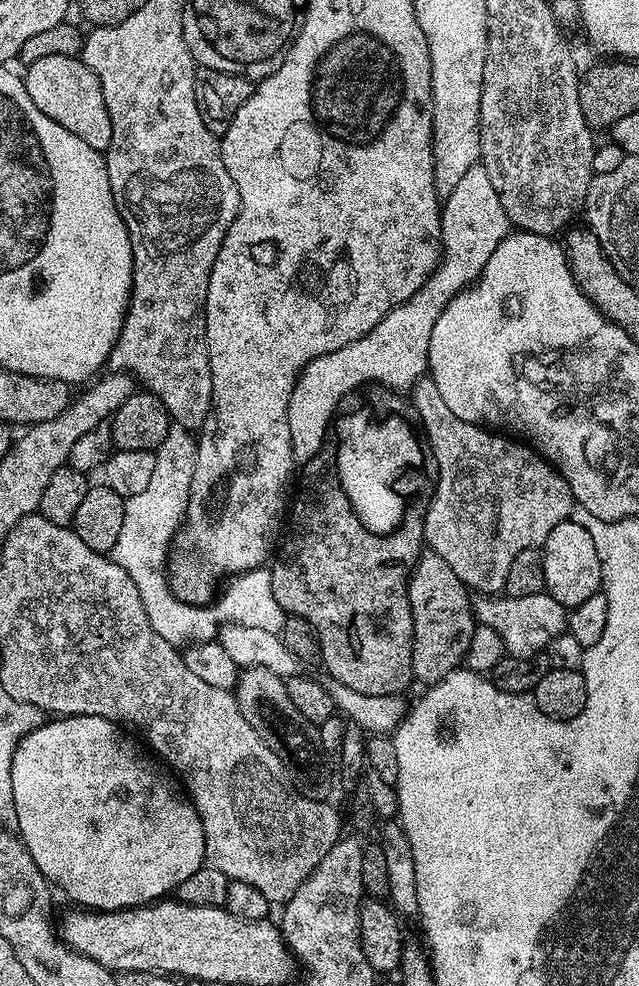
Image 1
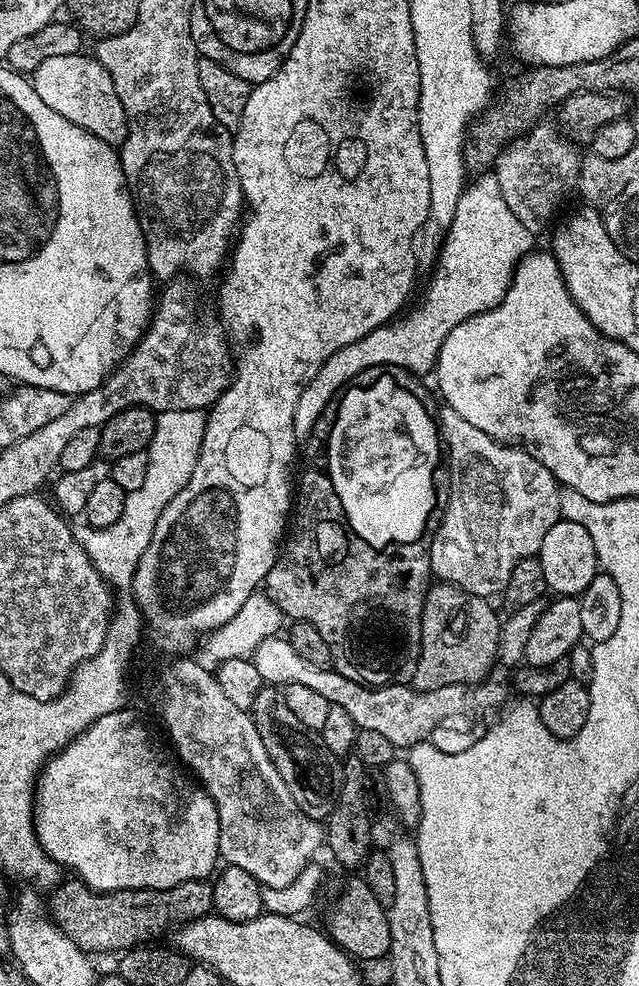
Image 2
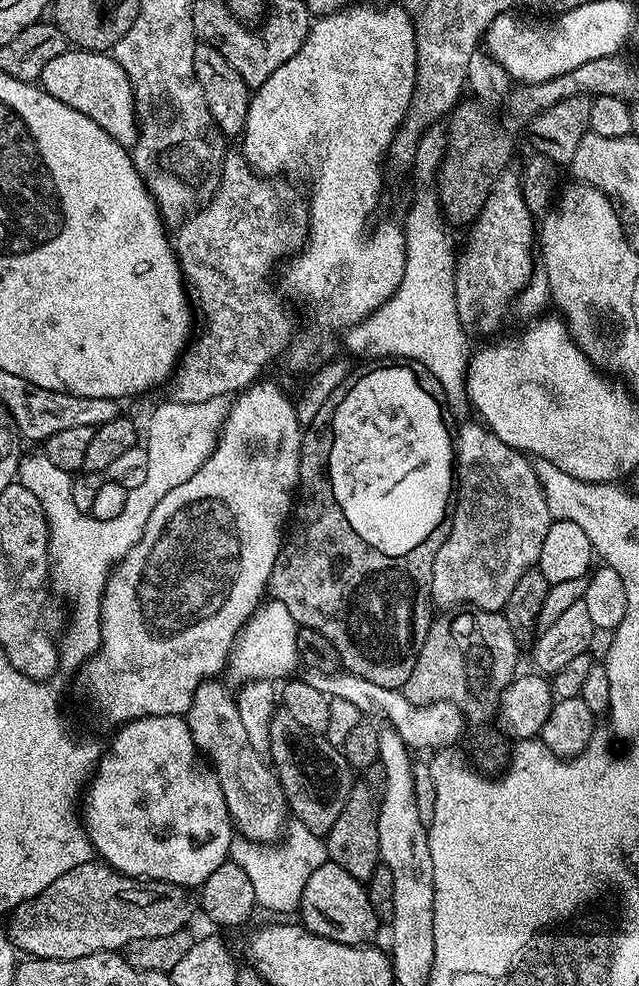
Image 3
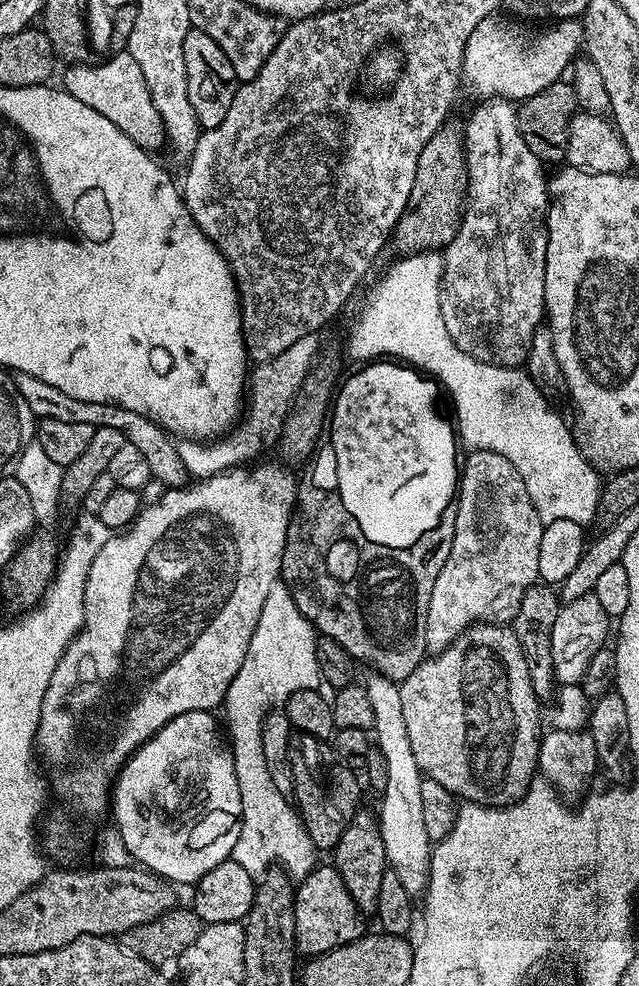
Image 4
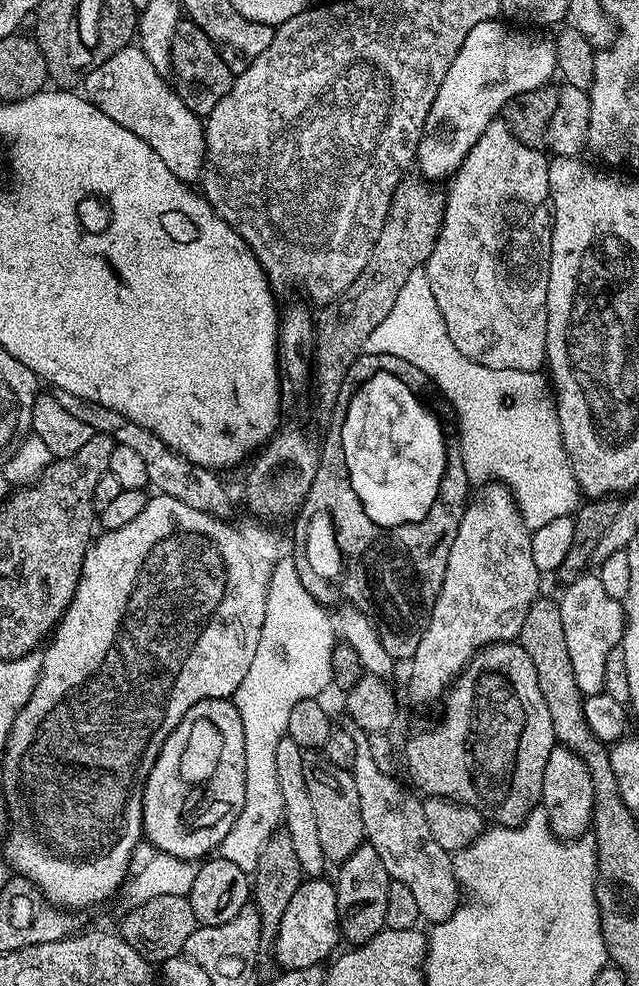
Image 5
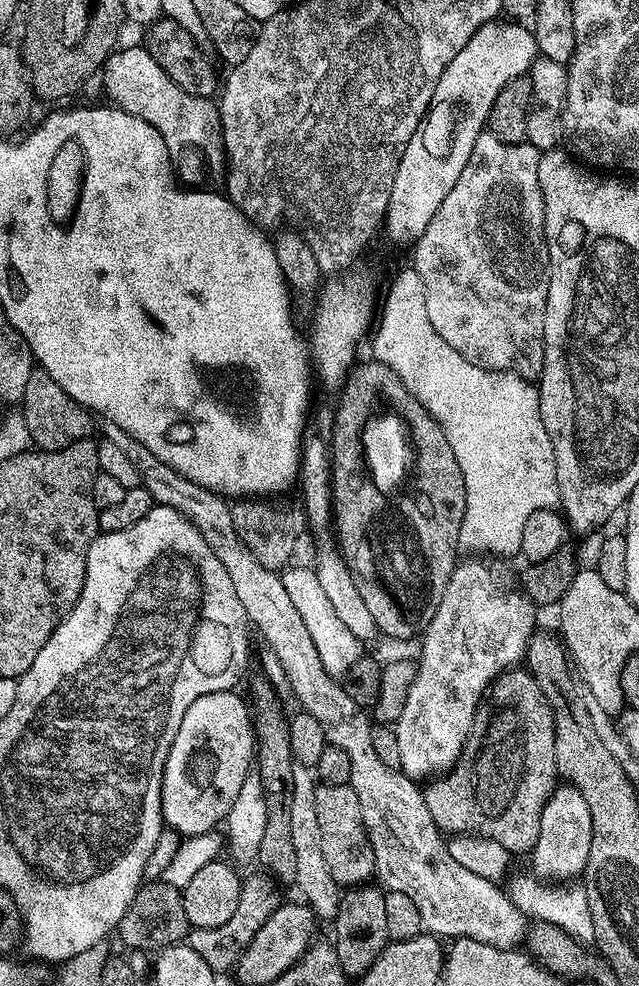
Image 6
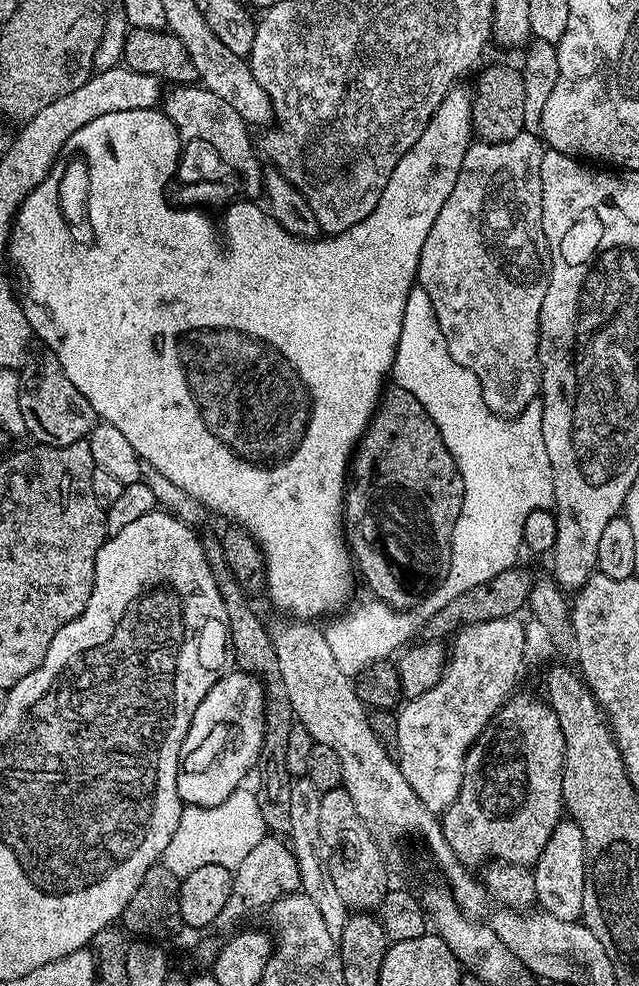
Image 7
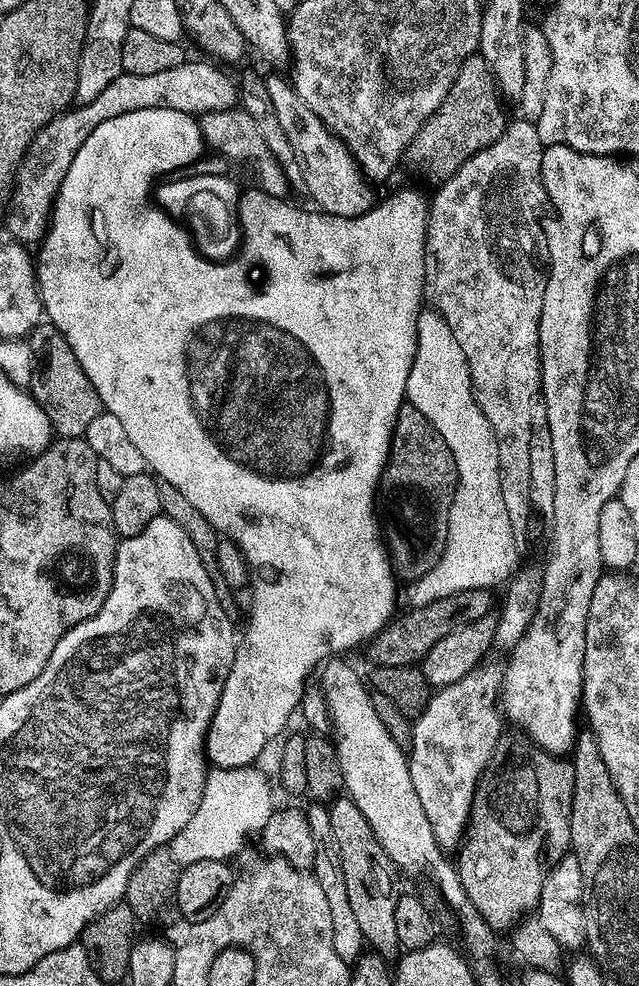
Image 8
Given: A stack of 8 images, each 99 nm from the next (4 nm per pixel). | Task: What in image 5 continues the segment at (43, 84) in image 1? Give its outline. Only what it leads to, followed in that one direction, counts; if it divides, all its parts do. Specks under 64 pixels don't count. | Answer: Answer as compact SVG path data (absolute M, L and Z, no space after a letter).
M129 46L118 50L112 57L106 58L100 65L89 72L82 81L83 95L106 118L114 118L120 126L126 126L134 134L145 140L152 149L170 166L170 174L189 186L201 183L204 174L204 165L208 155L206 138L204 137L205 121L197 113L191 112L186 102L180 97L171 83L164 81L165 77L157 72L154 62L146 58L146 54L138 46Z

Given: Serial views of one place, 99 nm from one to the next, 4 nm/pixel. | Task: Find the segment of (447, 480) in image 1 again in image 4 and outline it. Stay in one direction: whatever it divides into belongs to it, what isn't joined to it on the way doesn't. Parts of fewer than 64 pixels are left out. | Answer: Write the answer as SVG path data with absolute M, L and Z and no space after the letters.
M478 448L467 455L465 460L463 457L458 472L456 521L450 558L446 558L446 566L442 566L442 574L438 574L438 582L434 582L430 610L426 614L426 642L428 652L432 654L450 646L456 635L472 624L507 625L516 616L522 594L538 580L538 554L545 525L538 518L538 510L530 494L526 494L526 482L522 482L522 474L518 474L510 461L497 452Z

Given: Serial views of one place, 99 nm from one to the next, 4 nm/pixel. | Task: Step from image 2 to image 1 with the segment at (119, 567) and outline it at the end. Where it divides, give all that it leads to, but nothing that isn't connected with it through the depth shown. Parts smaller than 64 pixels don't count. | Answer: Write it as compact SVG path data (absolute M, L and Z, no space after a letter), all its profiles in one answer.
M179 426L169 427L162 446L155 450L154 475L150 478L150 486L142 490L142 494L127 497L124 502L122 530L118 534L118 542L114 542L110 558L138 586L138 594L144 592L144 600L168 600L160 577L166 574L166 559L170 551L173 536L180 527L184 511L188 505L190 482L194 478L194 462L196 461L197 437L189 429Z

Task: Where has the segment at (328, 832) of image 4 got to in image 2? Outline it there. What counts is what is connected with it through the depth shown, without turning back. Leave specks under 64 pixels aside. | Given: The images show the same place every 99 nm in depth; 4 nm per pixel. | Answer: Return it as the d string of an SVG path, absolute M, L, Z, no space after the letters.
M261 686L254 698L250 715L270 762L278 766L278 774L286 786L290 786L290 795L298 802L298 810L310 818L324 822L334 810L340 797L340 787L344 781L344 765L337 753L331 752L326 742L322 742L319 731L302 726L286 703L283 691L276 686Z

